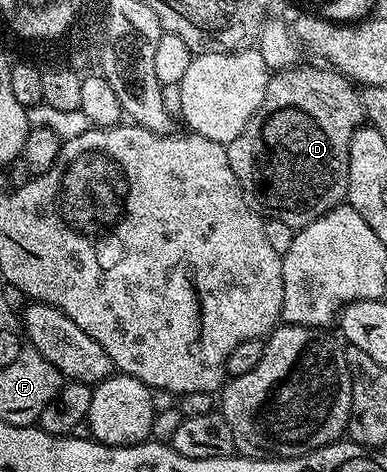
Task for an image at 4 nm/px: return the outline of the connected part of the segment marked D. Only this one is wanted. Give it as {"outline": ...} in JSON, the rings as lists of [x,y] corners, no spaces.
{"outline":[[[292,66],[276,71],[268,79],[265,98],[245,130],[225,145],[229,166],[241,186],[247,203],[260,216],[285,222],[293,229],[305,227],[329,210],[344,203],[349,182],[349,142],[355,129],[364,123],[356,85],[330,66]]]}

